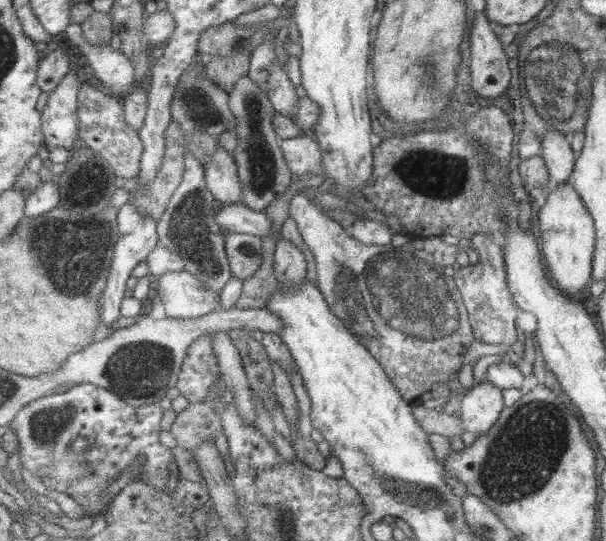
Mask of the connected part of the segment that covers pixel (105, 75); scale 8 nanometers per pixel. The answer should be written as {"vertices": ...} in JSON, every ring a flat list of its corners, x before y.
{"vertices":[[72,23,63,37,87,55,88,62,96,72,95,80,102,82,110,93,127,96,135,89,135,65,121,49,115,50,110,45,99,47,91,43,85,37,84,27,80,23]]}

